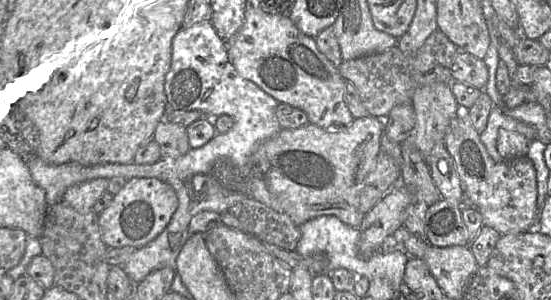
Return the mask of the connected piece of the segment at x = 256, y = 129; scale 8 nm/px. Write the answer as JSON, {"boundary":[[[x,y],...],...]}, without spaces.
{"boundary":[[[202,20],[190,27],[182,27],[174,36],[172,40],[172,53],[171,53],[171,64],[169,67],[168,72],[165,75],[165,81],[164,81],[164,90],[165,90],[165,95],[167,97],[167,105],[170,107],[174,108],[179,108],[179,109],[185,109],[185,110],[199,110],[204,113],[204,115],[208,118],[216,118],[217,116],[220,116],[222,114],[227,114],[230,115],[234,122],[232,127],[225,133],[216,133],[213,138],[211,138],[208,142],[206,142],[204,145],[198,147],[198,148],[190,148],[185,154],[178,156],[178,157],[163,157],[161,156],[156,162],[150,163],[150,164],[136,164],[134,162],[130,163],[103,163],[103,164],[96,164],[96,165],[83,165],[77,162],[67,162],[67,163],[62,163],[62,164],[53,164],[49,162],[42,161],[39,157],[31,157],[27,158],[26,156],[23,156],[22,154],[16,152],[18,155],[20,155],[26,162],[31,176],[33,180],[44,190],[45,192],[45,198],[47,201],[47,204],[53,204],[59,201],[62,201],[63,195],[65,191],[80,182],[84,182],[90,179],[94,178],[107,178],[110,179],[112,177],[123,177],[126,180],[130,179],[132,177],[155,177],[163,182],[166,182],[170,186],[172,186],[177,194],[178,198],[178,207],[171,216],[170,221],[168,224],[165,226],[165,228],[150,242],[148,242],[146,245],[136,248],[135,251],[131,254],[129,259],[121,265],[123,270],[126,272],[126,274],[129,276],[131,281],[134,284],[139,283],[142,281],[152,270],[158,269],[158,268],[163,268],[163,267],[173,267],[175,268],[175,262],[177,259],[177,256],[182,248],[182,246],[185,244],[189,234],[188,234],[188,227],[191,218],[196,215],[198,212],[201,211],[214,211],[217,213],[224,213],[228,210],[228,208],[242,199],[243,197],[249,197],[247,196],[247,178],[250,175],[251,169],[252,169],[252,159],[253,159],[253,154],[256,151],[256,149],[259,147],[260,144],[262,144],[264,141],[267,139],[273,137],[276,135],[281,129],[281,125],[279,124],[277,117],[276,117],[276,108],[279,104],[279,102],[272,97],[271,95],[267,94],[264,90],[262,90],[259,86],[257,86],[254,82],[245,79],[242,77],[237,69],[234,67],[234,65],[230,62],[229,60],[229,55],[228,55],[228,48],[226,45],[226,41],[221,39],[221,37],[218,35],[215,27],[212,24],[212,20]]]}

